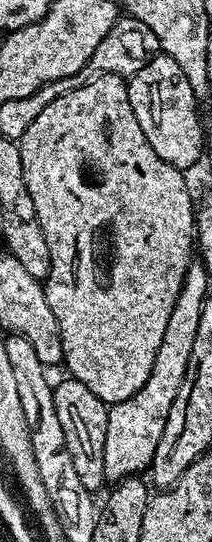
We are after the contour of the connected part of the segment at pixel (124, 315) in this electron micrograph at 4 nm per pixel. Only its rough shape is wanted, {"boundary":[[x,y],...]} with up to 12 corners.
{"boundary":[[107,72],[18,141],[67,373],[146,384],[194,260],[185,171]]}

